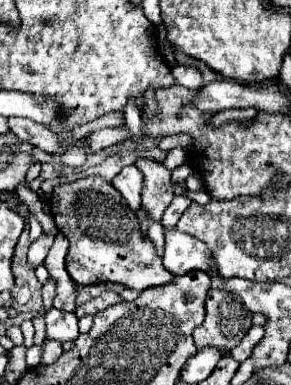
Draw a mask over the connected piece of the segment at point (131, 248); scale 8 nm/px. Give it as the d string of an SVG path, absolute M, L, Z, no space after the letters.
M86 177L58 185L48 199L58 231L70 241L66 269L74 283L92 285L112 281L144 291L174 281L174 275L162 265L162 257L156 253L152 239L140 233L134 211L126 205L120 191L102 177Z

